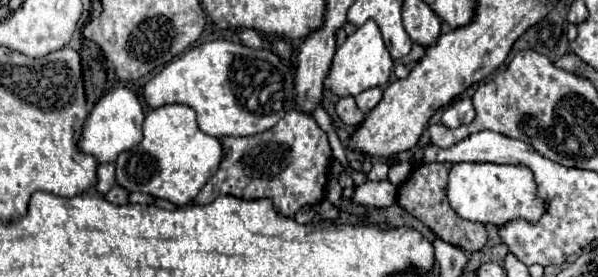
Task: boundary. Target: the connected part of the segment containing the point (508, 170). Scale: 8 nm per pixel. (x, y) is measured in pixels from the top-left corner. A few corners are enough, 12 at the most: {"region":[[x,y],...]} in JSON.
{"region":[[455,163],[461,219],[503,227],[547,211],[525,165]]}

